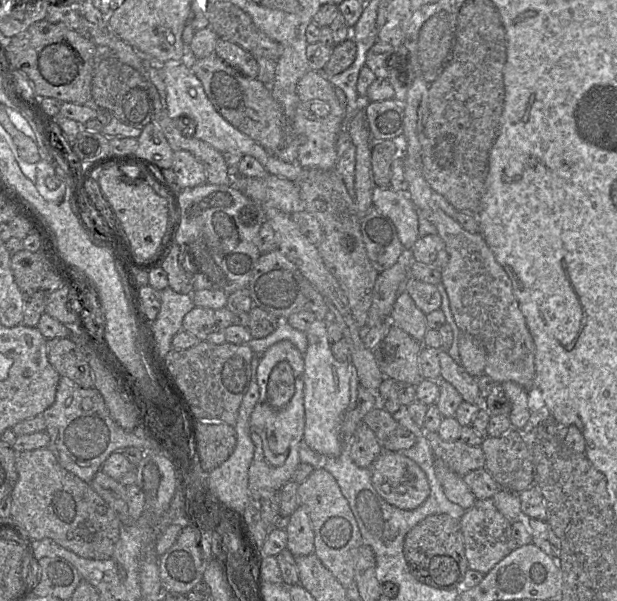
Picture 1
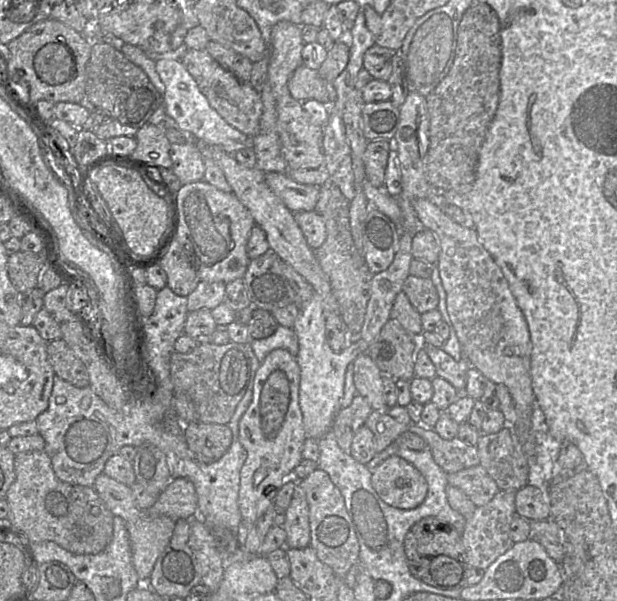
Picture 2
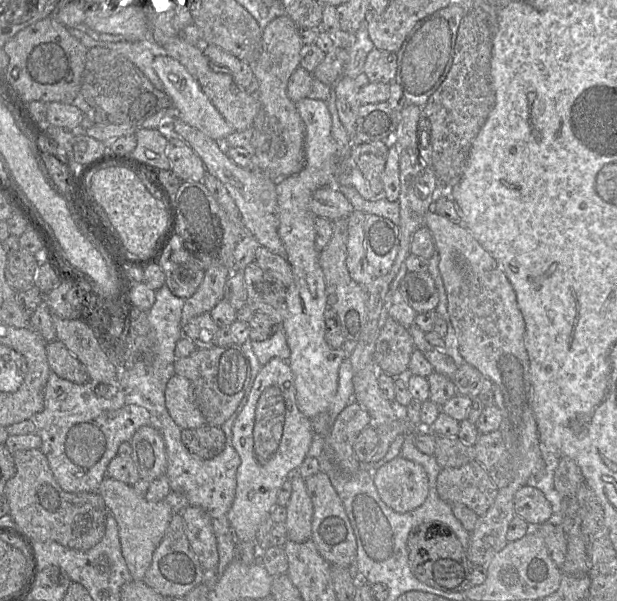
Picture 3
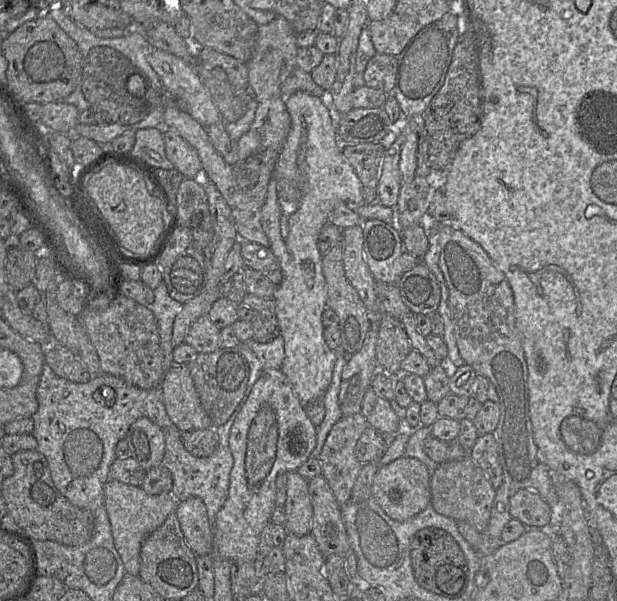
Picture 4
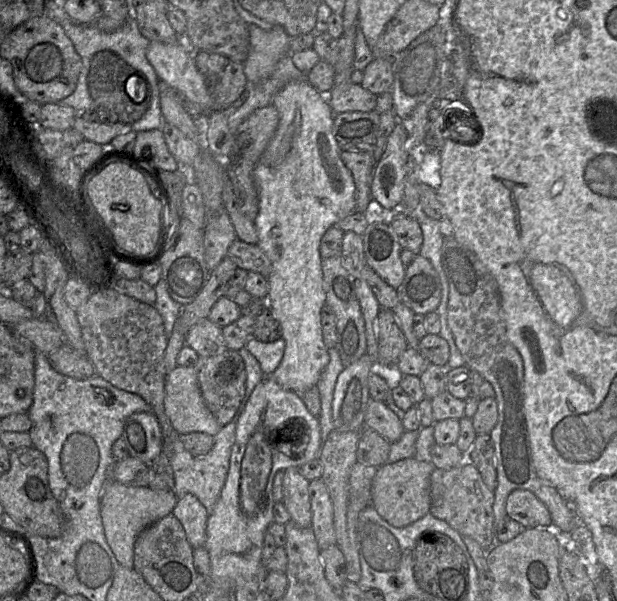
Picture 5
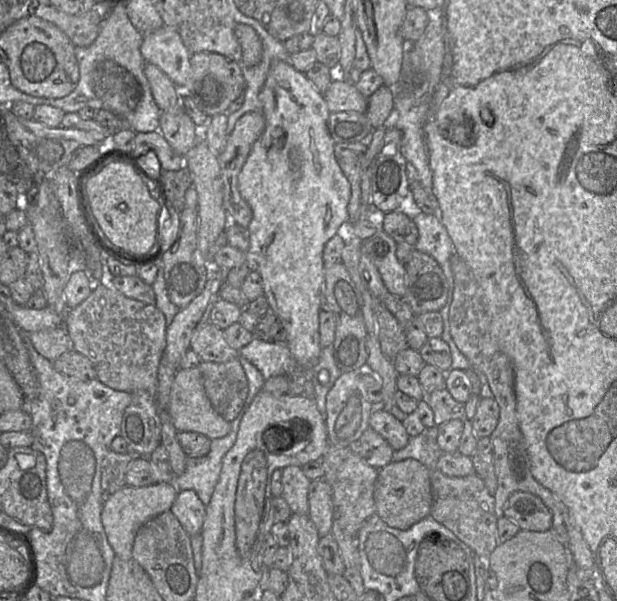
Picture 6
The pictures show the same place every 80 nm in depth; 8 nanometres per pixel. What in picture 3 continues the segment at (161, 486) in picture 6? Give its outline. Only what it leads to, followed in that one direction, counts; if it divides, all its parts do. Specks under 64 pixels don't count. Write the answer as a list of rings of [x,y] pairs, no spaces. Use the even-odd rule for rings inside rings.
[[[110,477],[104,478],[97,490],[97,493],[103,498],[108,512],[117,522],[121,552],[132,579],[142,581],[151,564],[153,552],[162,540],[174,514],[172,508],[165,501],[149,502],[138,495],[133,486],[127,485],[118,480],[114,480]]]

